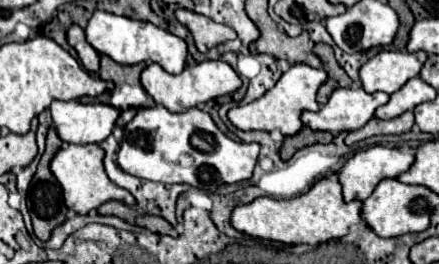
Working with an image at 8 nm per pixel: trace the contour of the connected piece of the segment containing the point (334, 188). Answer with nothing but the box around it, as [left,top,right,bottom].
[229,177,361,245]

